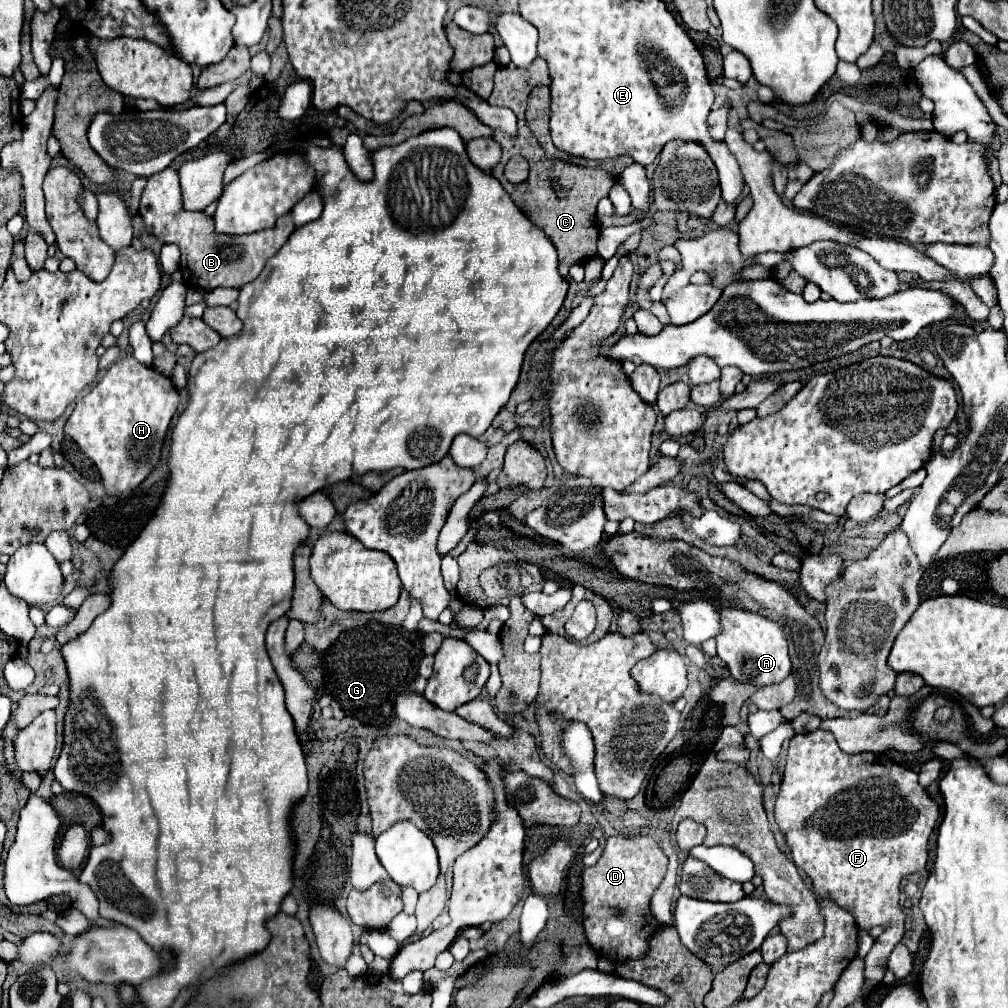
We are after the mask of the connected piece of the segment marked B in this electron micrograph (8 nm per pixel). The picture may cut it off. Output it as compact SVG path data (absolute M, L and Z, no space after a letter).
M166 168L164 172L148 178L148 184L140 200L140 216L148 226L152 226L156 238L160 238L166 244L174 242L180 246L182 276L186 280L190 278L192 286L202 288L206 292L218 286L242 288L244 284L252 282L262 272L266 260L272 258L288 240L288 236L294 232L294 222L290 220L290 212L286 212L286 216L280 216L276 226L268 230L260 230L244 236L216 234L212 216L204 216L202 212L186 212L182 208L180 182L174 168Z

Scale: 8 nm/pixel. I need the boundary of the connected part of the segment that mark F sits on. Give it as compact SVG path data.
M816 730L816 732L806 732L806 734L796 734L792 740L790 740L790 746L788 746L788 762L786 762L786 770L784 770L784 780L782 780L782 788L780 788L780 798L776 800L776 822L778 826L784 830L786 834L786 842L790 846L790 852L792 852L792 860L798 868L804 870L804 874L810 878L812 882L812 888L814 888L814 894L816 896L830 896L834 898L838 904L842 904L842 908L850 908L856 916L856 922L860 928L874 928L874 926L886 926L886 930L878 936L876 944L872 946L872 950L866 954L866 968L864 968L864 980L866 982L872 982L872 984L880 984L886 970L888 970L888 956L890 952L894 950L894 946L898 942L902 942L904 938L904 924L906 924L906 916L900 908L900 880L906 876L906 874L912 874L912 872L918 872L926 866L928 862L928 838L934 830L934 824L940 816L940 808L938 804L928 796L928 792L918 784L918 774L896 764L896 762L890 762L888 756L884 754L846 754L838 748L836 740L834 740L834 734L828 732L828 730Z

